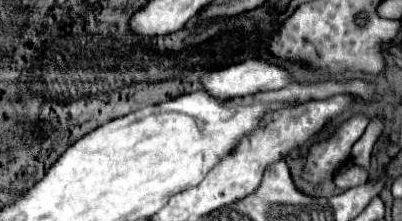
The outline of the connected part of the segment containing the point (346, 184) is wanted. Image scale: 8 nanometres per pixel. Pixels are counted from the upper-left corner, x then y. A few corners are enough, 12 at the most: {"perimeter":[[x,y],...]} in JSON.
{"perimeter":[[351,166],[333,182],[341,190],[367,182],[365,170]]}

